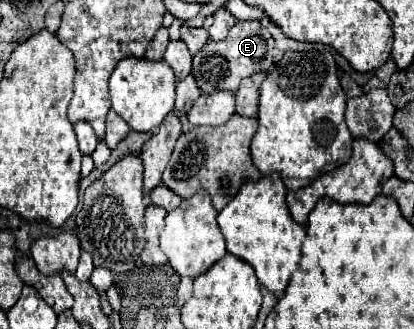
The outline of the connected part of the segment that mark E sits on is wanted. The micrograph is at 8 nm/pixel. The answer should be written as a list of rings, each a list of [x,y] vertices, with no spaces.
[[[237,21],[227,39],[213,41],[193,55],[193,77],[203,93],[211,93],[213,89],[223,89],[235,93],[239,89],[241,79],[249,77],[255,71],[269,71],[273,67],[275,45],[269,31],[261,25],[261,21]]]

